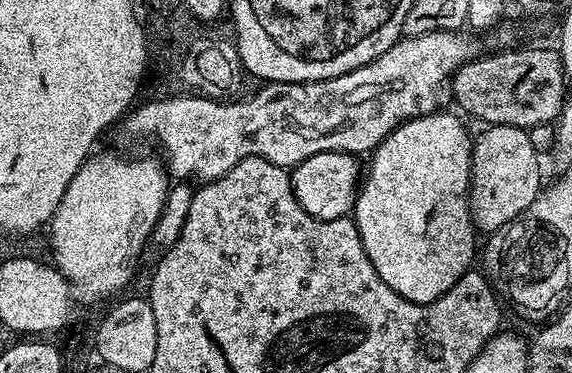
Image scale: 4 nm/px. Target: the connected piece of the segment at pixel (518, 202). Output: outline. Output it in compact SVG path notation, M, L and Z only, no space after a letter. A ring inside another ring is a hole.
M487 125L482 135L472 142L470 165L470 214L479 231L493 232L516 220L536 200L543 189L542 170L538 167L539 151L534 150L527 131L520 127Z

